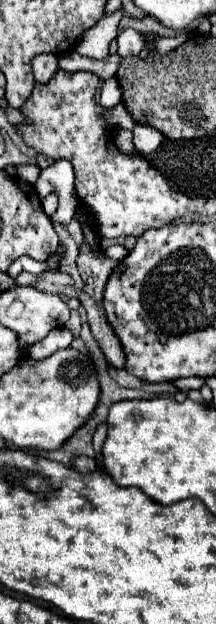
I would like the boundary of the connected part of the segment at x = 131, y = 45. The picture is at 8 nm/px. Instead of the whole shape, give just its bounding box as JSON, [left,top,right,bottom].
[118,28,144,56]

